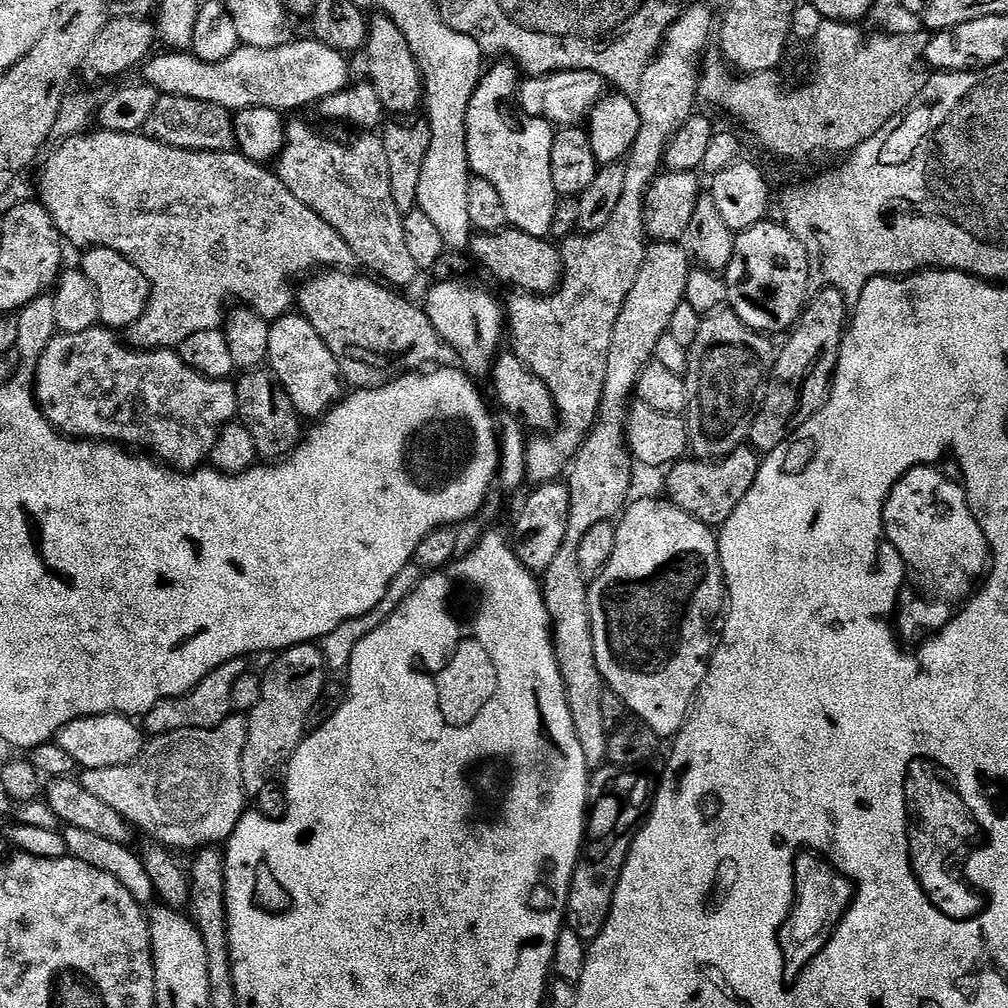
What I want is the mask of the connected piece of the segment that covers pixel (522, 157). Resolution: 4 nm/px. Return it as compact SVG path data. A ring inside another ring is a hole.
M512 62L493 64L496 65L493 68L491 65L480 77L474 98L470 98L470 110L466 114L468 161L475 175L486 178L486 182L498 190L506 205L509 225L531 236L544 238L551 233L558 199L554 178L550 178L550 146L554 146L556 132L547 122L520 124L517 109L508 105L508 95L517 91L521 73Z

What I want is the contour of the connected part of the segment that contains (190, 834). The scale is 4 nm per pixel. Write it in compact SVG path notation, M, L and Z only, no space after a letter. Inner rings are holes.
M233 714L226 717L217 728L183 728L177 732L171 732L170 734L153 736L145 743L144 753L132 764L110 766L109 768L90 768L81 771L78 779L82 786L86 786L86 790L90 790L90 794L94 794L94 798L106 802L106 806L114 806L114 810L118 810L118 814L122 814L129 824L135 826L137 829L145 828L145 830L152 835L152 838L161 845L167 846L172 850L177 850L176 848L199 850L205 846L217 845L220 842L218 840L224 840L224 842L231 841L232 833L239 829L240 819L246 814L246 808L244 808L246 793L244 791L244 783L242 782L242 750L246 746L247 737L247 719L245 719L243 715Z

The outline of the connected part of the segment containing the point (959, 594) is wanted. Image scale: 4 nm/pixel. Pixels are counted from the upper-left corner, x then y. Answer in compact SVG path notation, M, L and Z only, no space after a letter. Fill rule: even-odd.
M944 448L940 456L916 460L916 464L908 464L906 474L898 478L884 503L884 535L887 543L893 544L898 550L902 561L903 580L894 624L905 641L919 641L933 632L942 631L972 599L978 585L990 571L988 539L978 518L972 512L972 504L968 501L968 490L964 486L962 472L963 464L960 452L951 452L948 448Z

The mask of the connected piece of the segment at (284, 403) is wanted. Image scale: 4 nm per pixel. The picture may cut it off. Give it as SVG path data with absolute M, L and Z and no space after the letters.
M267 367L245 371L241 376L244 377L235 381L238 416L244 428L250 430L250 438L254 438L257 457L264 462L279 462L291 456L302 439L302 417L296 412L294 402L290 402L286 390Z

